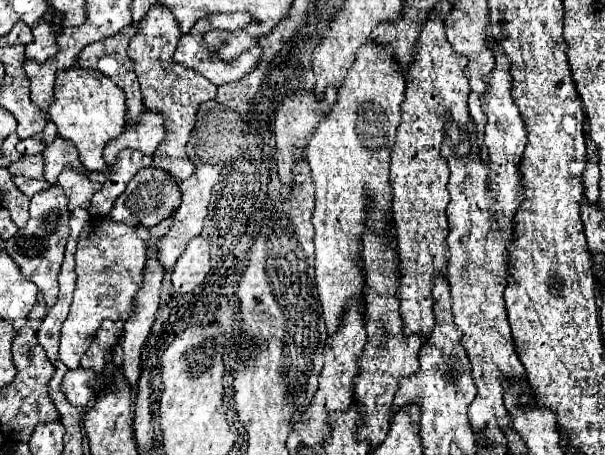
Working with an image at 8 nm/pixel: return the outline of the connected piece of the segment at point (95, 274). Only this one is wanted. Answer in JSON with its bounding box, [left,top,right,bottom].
[59,217,147,369]

